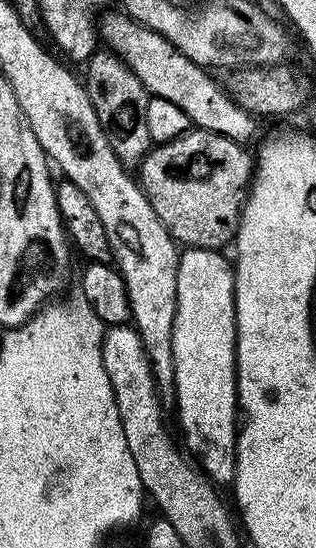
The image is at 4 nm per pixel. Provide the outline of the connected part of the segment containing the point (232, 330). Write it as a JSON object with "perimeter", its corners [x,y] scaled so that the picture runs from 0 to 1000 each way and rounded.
{"perimeter":[[[684,456],[573,458],[557,511],[563,560],[544,599],[551,726],[563,734],[563,770],[589,797],[585,819],[680,883],[741,878],[759,783],[747,768],[759,743],[741,657],[753,619],[753,593],[741,588],[741,496],[709,465]]]}

